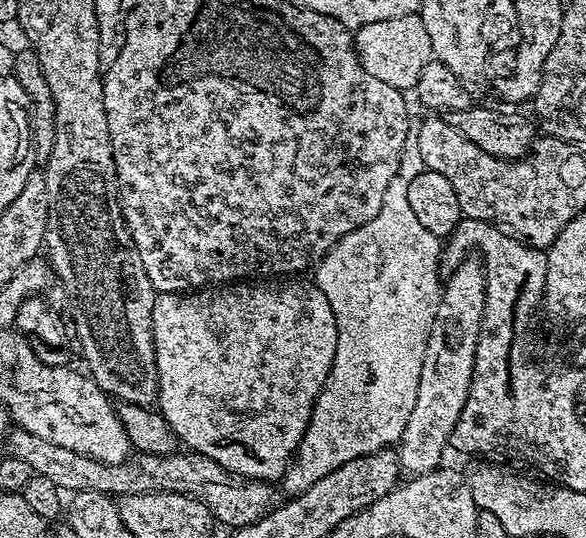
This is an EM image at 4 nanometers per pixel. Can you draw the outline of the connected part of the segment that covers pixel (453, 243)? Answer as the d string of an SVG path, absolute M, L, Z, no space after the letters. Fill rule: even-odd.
M463 216L449 238L445 239L440 258L445 265L447 262L447 267L453 268L459 266L462 259L471 252L477 252L484 259L487 269L486 294L494 294L494 290L498 290L498 294L514 294L514 290L506 290L506 286L510 286L510 282L518 282L518 274L546 269L546 256L541 249L527 246L522 239L515 238L503 227L495 226L493 222L481 222L475 218ZM474 250L479 250L479 252Z

